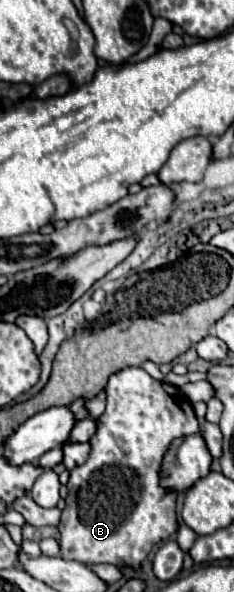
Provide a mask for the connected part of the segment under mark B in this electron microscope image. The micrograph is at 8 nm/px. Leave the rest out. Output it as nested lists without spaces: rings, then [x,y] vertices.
[[[140,366],[122,368],[110,376],[110,382],[106,386],[108,404],[104,414],[100,416],[100,426],[96,434],[90,438],[90,458],[82,466],[70,470],[66,508],[62,510],[62,518],[58,524],[60,550],[64,558],[72,558],[82,564],[108,562],[118,566],[120,562],[130,562],[138,568],[150,548],[156,542],[168,538],[178,528],[176,498],[174,494],[166,494],[160,488],[160,460],[174,438],[190,436],[200,428],[192,404],[184,396],[172,396],[170,392],[180,390],[168,382],[154,380]]]

